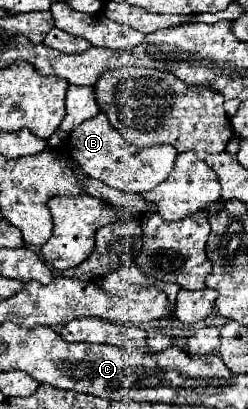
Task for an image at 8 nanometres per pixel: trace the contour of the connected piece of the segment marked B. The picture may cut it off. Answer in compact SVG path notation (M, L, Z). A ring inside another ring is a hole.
M98 113L96 117L84 121L70 133L70 149L72 157L80 163L88 177L94 177L108 187L128 193L142 193L160 185L160 181L164 181L172 171L174 159L178 155L172 145L158 145L148 147L148 151L138 151L134 145L128 145L128 141L124 141L124 137L116 133L116 129L112 129L104 113Z

